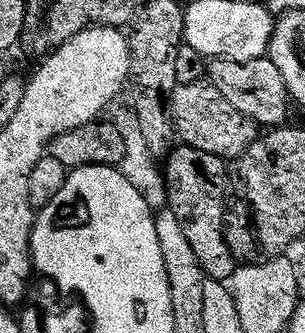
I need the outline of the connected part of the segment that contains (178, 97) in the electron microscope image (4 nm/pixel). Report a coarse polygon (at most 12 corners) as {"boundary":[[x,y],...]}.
{"boundary":[[208,81],[178,85],[169,120],[184,146],[236,161],[256,123]]}

